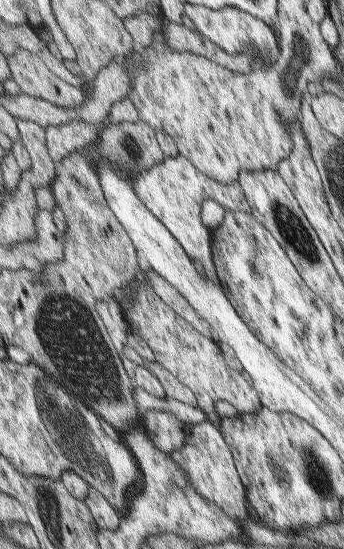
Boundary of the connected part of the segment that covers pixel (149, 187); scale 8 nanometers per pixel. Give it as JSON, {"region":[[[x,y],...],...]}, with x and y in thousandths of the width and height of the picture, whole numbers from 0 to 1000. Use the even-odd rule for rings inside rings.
{"region":[[[526,281],[515,288],[480,286],[468,299],[451,299],[445,306],[404,313],[398,321],[387,321],[381,333],[384,344],[433,381],[433,386],[497,423],[526,452],[544,459],[544,466],[558,468],[561,475],[567,472],[584,475],[608,510],[619,517],[637,519],[640,503],[625,492],[619,463],[613,463],[613,430],[608,430],[608,419],[584,404],[578,383],[584,383],[584,368],[613,361],[666,384],[727,390],[733,386],[730,372],[698,339],[689,333],[648,335],[619,328],[584,315],[558,293],[544,291]]]}

